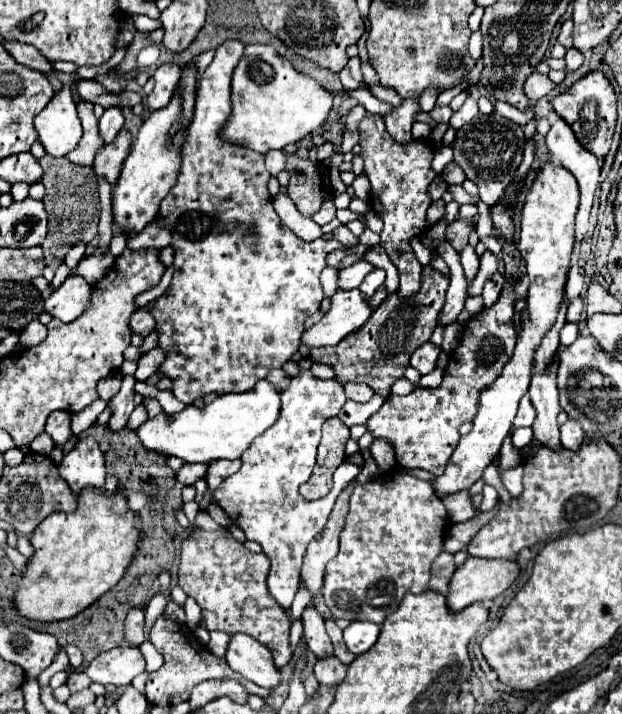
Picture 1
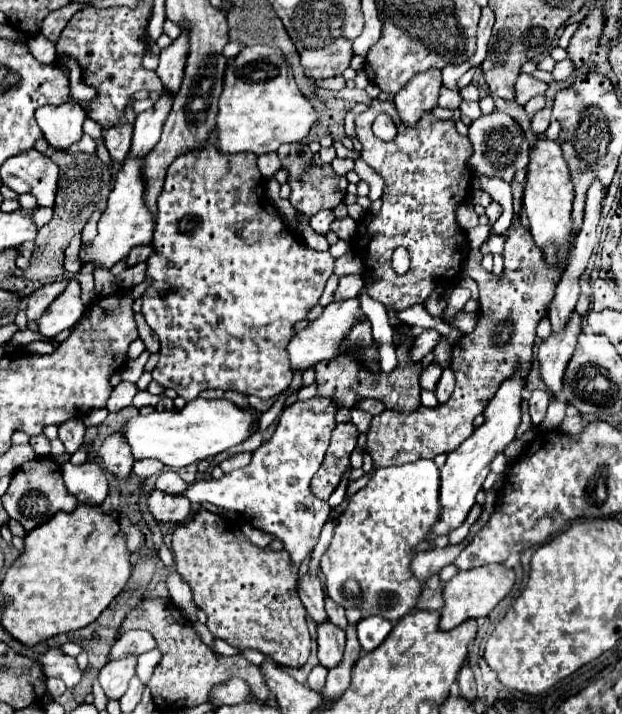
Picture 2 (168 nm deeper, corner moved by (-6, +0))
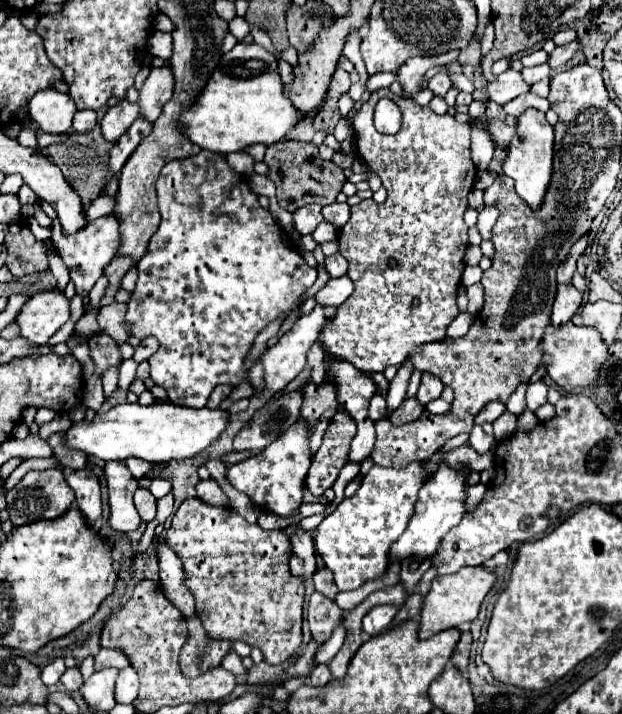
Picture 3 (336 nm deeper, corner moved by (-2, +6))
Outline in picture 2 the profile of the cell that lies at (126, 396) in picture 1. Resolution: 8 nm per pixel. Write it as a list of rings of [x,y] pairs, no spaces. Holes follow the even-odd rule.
[[[120,433],[110,435],[102,447],[96,451],[96,455],[102,459],[104,467],[116,475],[118,479],[126,479],[132,471],[134,459],[128,451],[128,443],[124,443],[124,439],[120,439]]]

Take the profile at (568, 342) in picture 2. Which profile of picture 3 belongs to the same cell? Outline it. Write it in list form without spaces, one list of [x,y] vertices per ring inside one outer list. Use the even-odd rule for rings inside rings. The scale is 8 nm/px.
[[[558,285],[558,295],[554,301],[550,323],[554,329],[560,329],[560,325],[566,325],[572,321],[576,311],[580,309],[582,293],[574,285]]]

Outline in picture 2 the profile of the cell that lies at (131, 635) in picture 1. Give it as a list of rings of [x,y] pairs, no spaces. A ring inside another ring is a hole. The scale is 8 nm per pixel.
[[[128,631],[124,633],[108,653],[108,659],[122,659],[126,655],[142,655],[156,647],[156,641],[148,631]]]

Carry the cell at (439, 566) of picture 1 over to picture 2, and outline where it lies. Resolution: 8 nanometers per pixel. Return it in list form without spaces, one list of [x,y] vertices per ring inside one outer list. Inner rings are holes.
[[[434,575],[432,579],[426,581],[424,591],[420,593],[420,601],[416,603],[416,609],[424,609],[424,611],[440,611],[442,609],[442,583],[438,581],[438,575]]]

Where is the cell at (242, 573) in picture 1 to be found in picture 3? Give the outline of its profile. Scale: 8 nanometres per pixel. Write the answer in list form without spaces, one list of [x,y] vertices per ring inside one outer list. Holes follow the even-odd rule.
[[[198,497],[184,499],[172,517],[166,535],[166,545],[182,559],[186,571],[186,585],[196,599],[196,615],[204,623],[212,639],[238,639],[250,647],[258,647],[264,661],[278,665],[288,661],[302,645],[302,603],[304,581],[290,575],[290,539],[282,531],[262,531],[256,523],[246,523],[230,507],[212,507]]]

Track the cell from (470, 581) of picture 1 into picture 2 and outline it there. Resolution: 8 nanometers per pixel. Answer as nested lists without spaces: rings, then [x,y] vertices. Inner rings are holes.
[[[490,563],[484,567],[476,567],[472,571],[456,573],[450,581],[444,583],[444,589],[442,589],[444,607],[440,609],[440,631],[454,629],[468,619],[486,617],[510,593],[514,579],[516,579],[514,571],[500,563]]]

